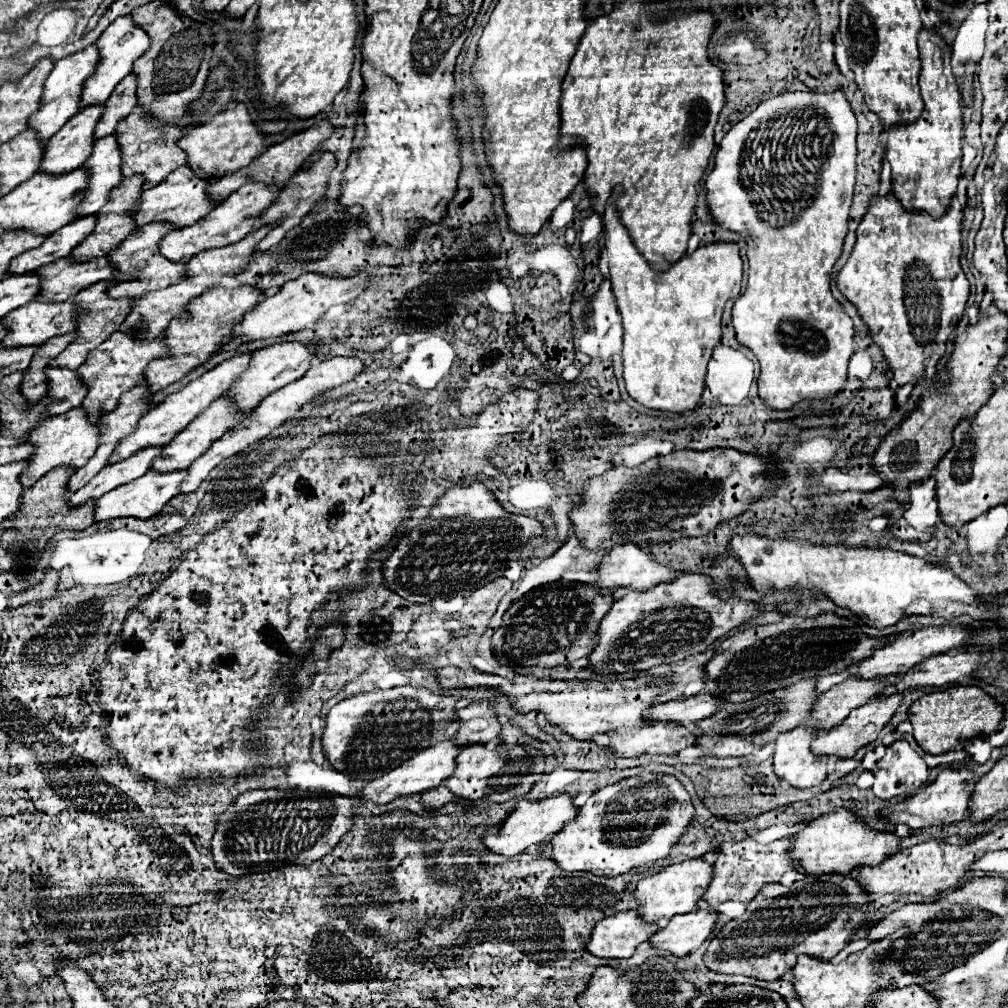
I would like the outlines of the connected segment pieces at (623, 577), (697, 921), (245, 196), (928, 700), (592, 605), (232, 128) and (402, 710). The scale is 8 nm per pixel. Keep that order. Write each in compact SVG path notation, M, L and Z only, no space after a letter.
M633 542L615 546L599 566L601 578L597 586L607 594L617 586L633 590L651 590L661 582L675 580L681 572L661 564L649 550L639 548Z
M711 908L673 916L671 922L651 938L651 942L655 948L667 950L673 956L687 956L713 934L717 916L719 914Z
M247 182L239 190L229 194L229 198L225 198L215 210L211 210L207 216L203 216L203 220L199 220L197 224L187 226L187 228L179 228L179 230L167 234L161 240L159 250L163 252L163 256L167 256L171 260L181 260L181 258L191 258L191 256L199 254L201 250L235 244L259 226L261 214L265 212L265 208L269 208L279 198L279 194L281 194L279 186L267 186L261 182Z
M951 686L941 692L925 694L909 708L913 736L927 754L943 754L953 746L967 742L975 736L993 734L1003 716L1005 716L1003 706L977 686Z
M555 582L555 584L545 584L545 586L539 586L531 592L527 592L525 596L521 596L519 600L515 600L509 610L505 612L503 616L503 624L499 626L499 630L493 634L493 654L495 658L499 660L499 664L503 666L547 666L547 668L555 668L555 666L561 666L561 664L569 664L573 660L579 660L583 656L589 656L597 644L597 634L599 630L599 588L593 586L593 584L581 584L581 582Z
M239 102L233 110L225 110L209 122L195 126L187 136L179 140L179 146L187 152L189 166L197 172L197 176L215 178L245 168L253 158L261 156L267 150L267 136L259 132L257 124L249 116L247 106Z
M399 686L391 690L375 690L365 694L355 694L351 698L341 700L335 704L327 714L327 728L323 732L323 752L333 764L335 770L343 772L351 780L371 780L381 774L381 770L391 770L401 764L401 760L407 760L415 754L415 750L437 744L439 740L445 740L449 732L455 734L459 728L457 710L455 710L457 698L447 694L437 694L427 688L413 688L413 686Z

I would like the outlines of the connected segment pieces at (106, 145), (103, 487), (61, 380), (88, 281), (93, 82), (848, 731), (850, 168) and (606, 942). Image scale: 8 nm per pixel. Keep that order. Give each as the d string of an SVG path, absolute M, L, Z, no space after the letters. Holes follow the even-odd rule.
M109 134L95 142L95 152L87 160L91 168L91 184L87 186L87 200L83 202L83 216L97 214L109 202L109 192L123 182L121 148L117 134Z
M147 446L147 448L141 448L141 452L135 452L117 464L107 464L95 478L89 480L89 484L85 484L79 492L73 492L71 496L67 496L69 504L79 506L89 498L101 498L109 490L143 476L143 472L149 470L151 462L161 452L163 452L163 446Z
M47 368L49 396L53 402L47 406L47 414L63 414L83 402L87 396L87 386L75 370L67 368Z
M107 256L91 258L87 262L69 262L63 258L37 270L43 272L43 292L39 292L41 300L69 300L79 290L89 288L99 280L111 280L119 272Z
M119 16L119 20L115 20L115 24L109 24L107 30L101 34L101 38L97 40L97 48L101 54L101 62L95 70L95 76L91 76L83 88L83 104L101 104L105 102L111 92L115 90L115 86L133 70L133 64L137 58L141 58L147 48L151 46L151 38L147 32L143 32L143 28L139 28L133 22L133 16Z
M895 692L891 696L873 696L867 704L863 704L861 708L855 708L839 726L833 726L829 732L817 736L811 744L811 750L819 756L837 756L837 758L849 758L855 756L855 752L863 746L867 746L869 742L873 742L879 732L883 730L883 726L891 720L891 716L897 712L897 708L901 706L901 700L905 698L905 692Z
M843 90L835 92L785 92L779 96L773 96L769 100L763 100L749 116L745 116L741 122L733 124L733 128L725 134L721 140L721 146L715 156L715 168L707 176L707 194L711 202L711 214L715 222L719 222L723 228L737 230L747 242L747 258L749 258L749 280L745 294L739 296L733 304L733 322L735 322L735 332L739 344L749 346L755 356L759 358L761 364L761 374L759 374L759 396L767 402L767 406L777 408L777 410L789 410L793 408L799 400L805 398L825 398L833 396L835 392L845 388L847 380L847 364L853 354L853 320L845 314L843 304L837 302L829 290L829 274L833 270L833 264L837 262L843 246L843 236L847 234L847 216L849 216L849 206L853 198L853 184L855 184L855 160L857 160L857 118L853 114L853 108L849 100L845 98ZM779 322L791 322L795 328L779 328Z
M635 910L619 912L597 922L587 950L599 958L631 958L635 948L657 930L657 924L645 922Z

